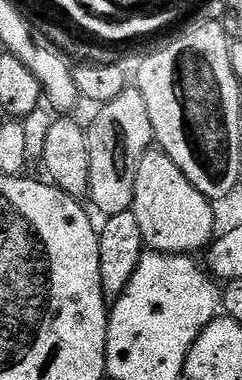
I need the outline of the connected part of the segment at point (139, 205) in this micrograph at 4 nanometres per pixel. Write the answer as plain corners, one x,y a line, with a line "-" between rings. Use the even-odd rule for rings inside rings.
158,148
147,151
138,165
137,180
134,181
134,204
131,211
141,229
144,245
154,253
160,254
197,254
197,251
204,251
217,234
215,230
214,203
198,192
181,172
177,164
168,158
167,154

